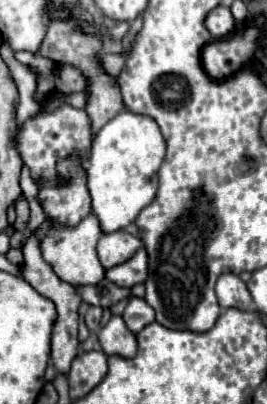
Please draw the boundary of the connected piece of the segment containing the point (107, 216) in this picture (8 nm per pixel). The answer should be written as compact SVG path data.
M124 109L108 121L92 141L86 165L92 213L100 221L102 233L126 229L136 221L140 209L152 203L158 191L158 167L166 153L166 141L152 117L136 115Z

